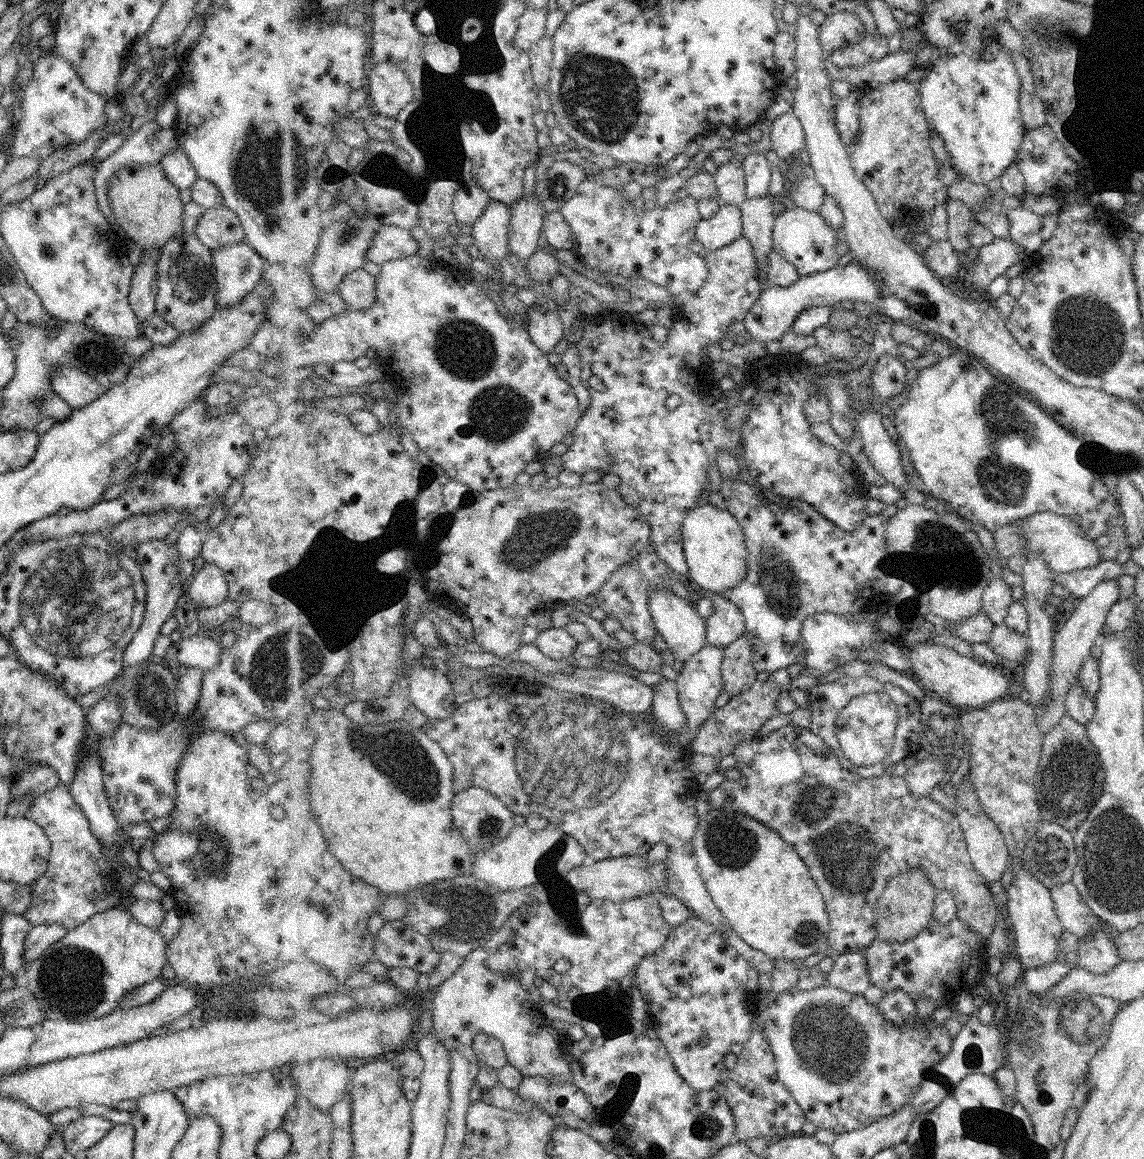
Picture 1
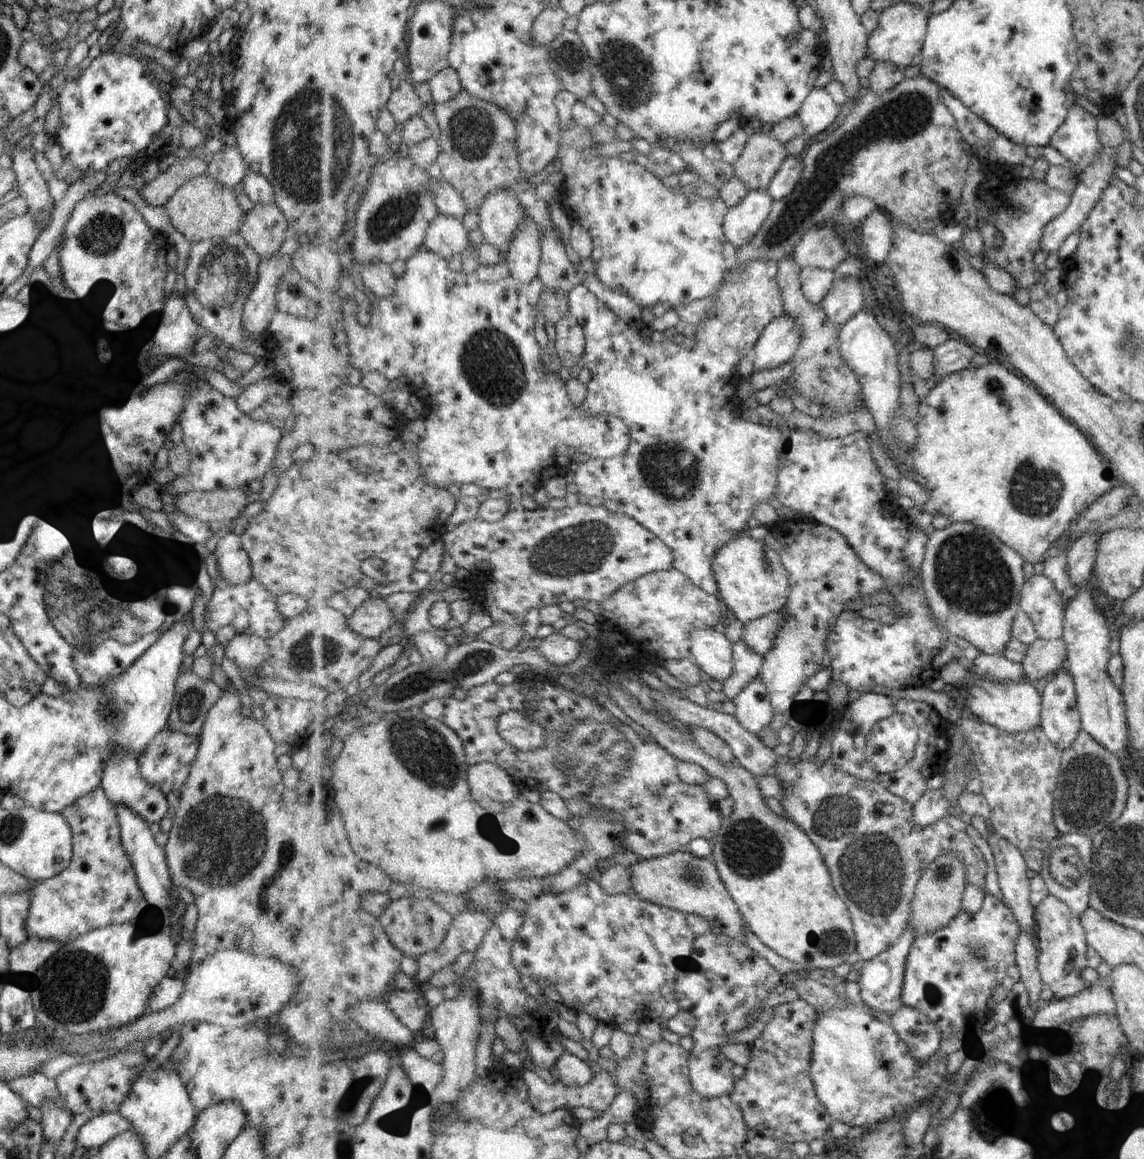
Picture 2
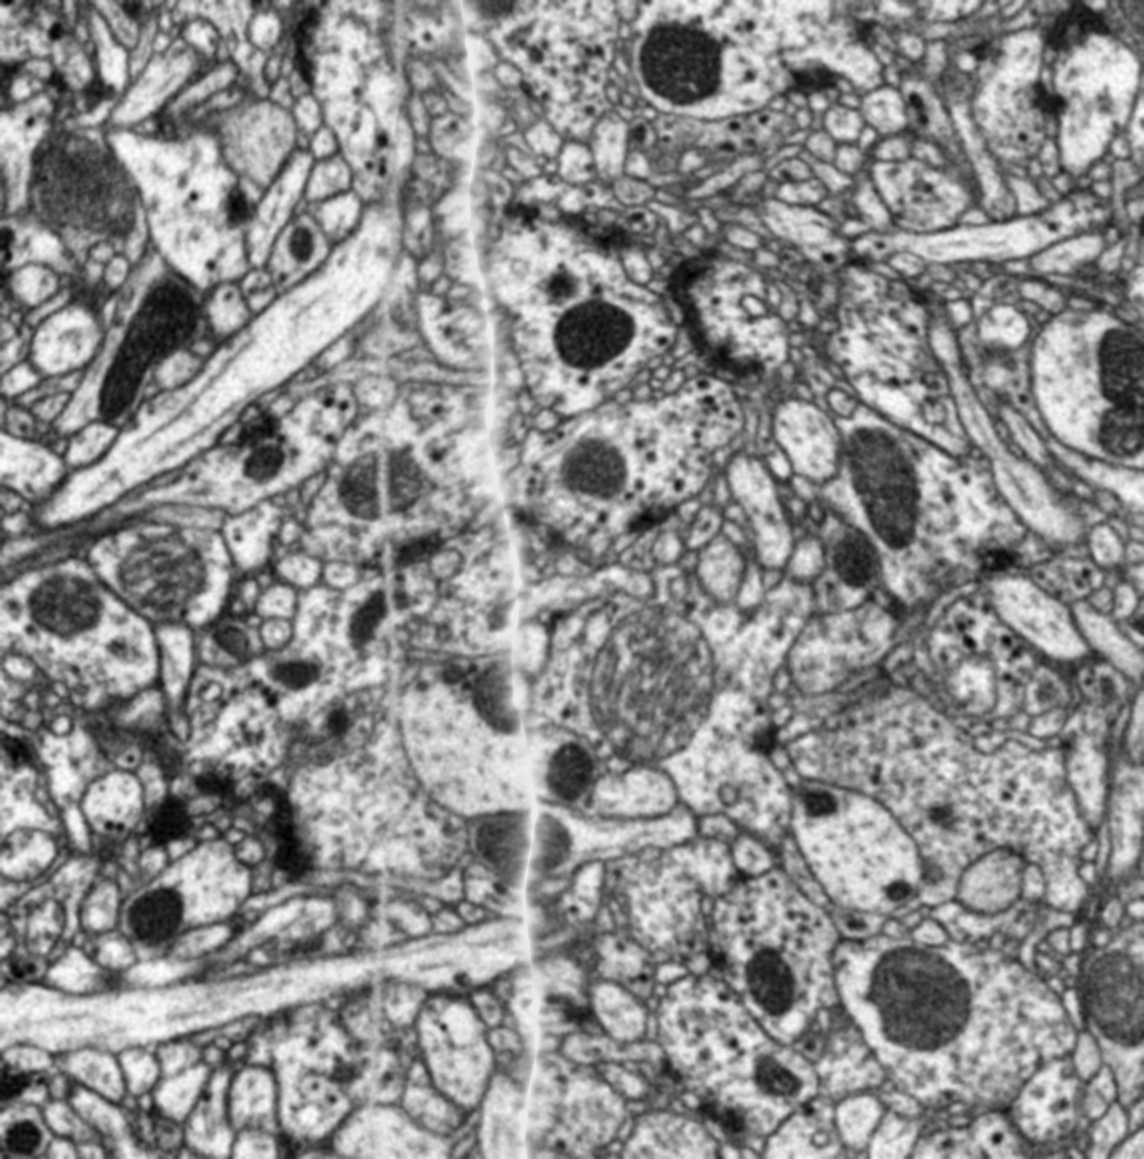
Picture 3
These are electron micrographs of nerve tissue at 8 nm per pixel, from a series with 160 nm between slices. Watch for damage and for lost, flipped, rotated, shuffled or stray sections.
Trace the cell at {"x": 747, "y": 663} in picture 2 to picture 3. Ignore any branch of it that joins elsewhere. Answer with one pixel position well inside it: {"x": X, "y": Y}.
{"x": 686, "y": 691}

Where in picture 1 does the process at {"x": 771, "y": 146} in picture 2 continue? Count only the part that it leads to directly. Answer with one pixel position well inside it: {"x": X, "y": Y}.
{"x": 731, "y": 181}

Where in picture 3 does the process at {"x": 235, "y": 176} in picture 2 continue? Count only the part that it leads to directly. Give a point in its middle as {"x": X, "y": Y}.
{"x": 308, "y": 113}

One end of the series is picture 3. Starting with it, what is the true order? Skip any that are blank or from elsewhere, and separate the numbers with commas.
3, 1, 2

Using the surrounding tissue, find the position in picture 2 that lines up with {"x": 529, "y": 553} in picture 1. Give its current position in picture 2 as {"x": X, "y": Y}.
{"x": 552, "y": 567}

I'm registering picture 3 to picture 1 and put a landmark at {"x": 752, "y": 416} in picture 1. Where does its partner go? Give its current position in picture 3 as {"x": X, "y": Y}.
{"x": 857, "y": 339}

